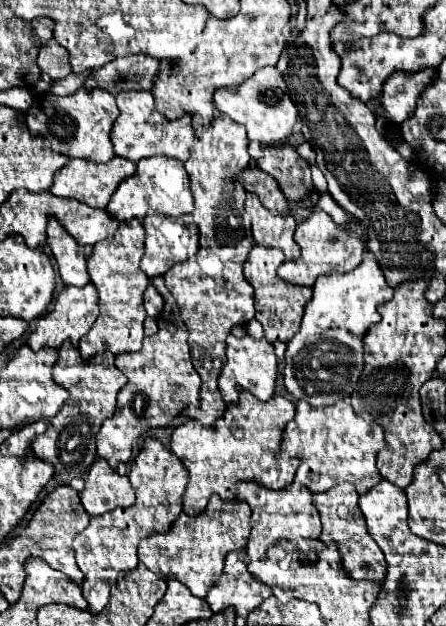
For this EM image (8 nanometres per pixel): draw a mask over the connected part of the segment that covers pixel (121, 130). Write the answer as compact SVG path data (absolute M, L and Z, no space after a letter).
M121 91L115 96L119 117L111 131L111 141L115 147L115 155L125 157L129 161L139 161L153 155L167 155L173 159L179 159L181 163L187 161L195 131L191 127L191 115L183 115L181 119L167 119L163 113L159 113L153 107L153 95L149 91Z

